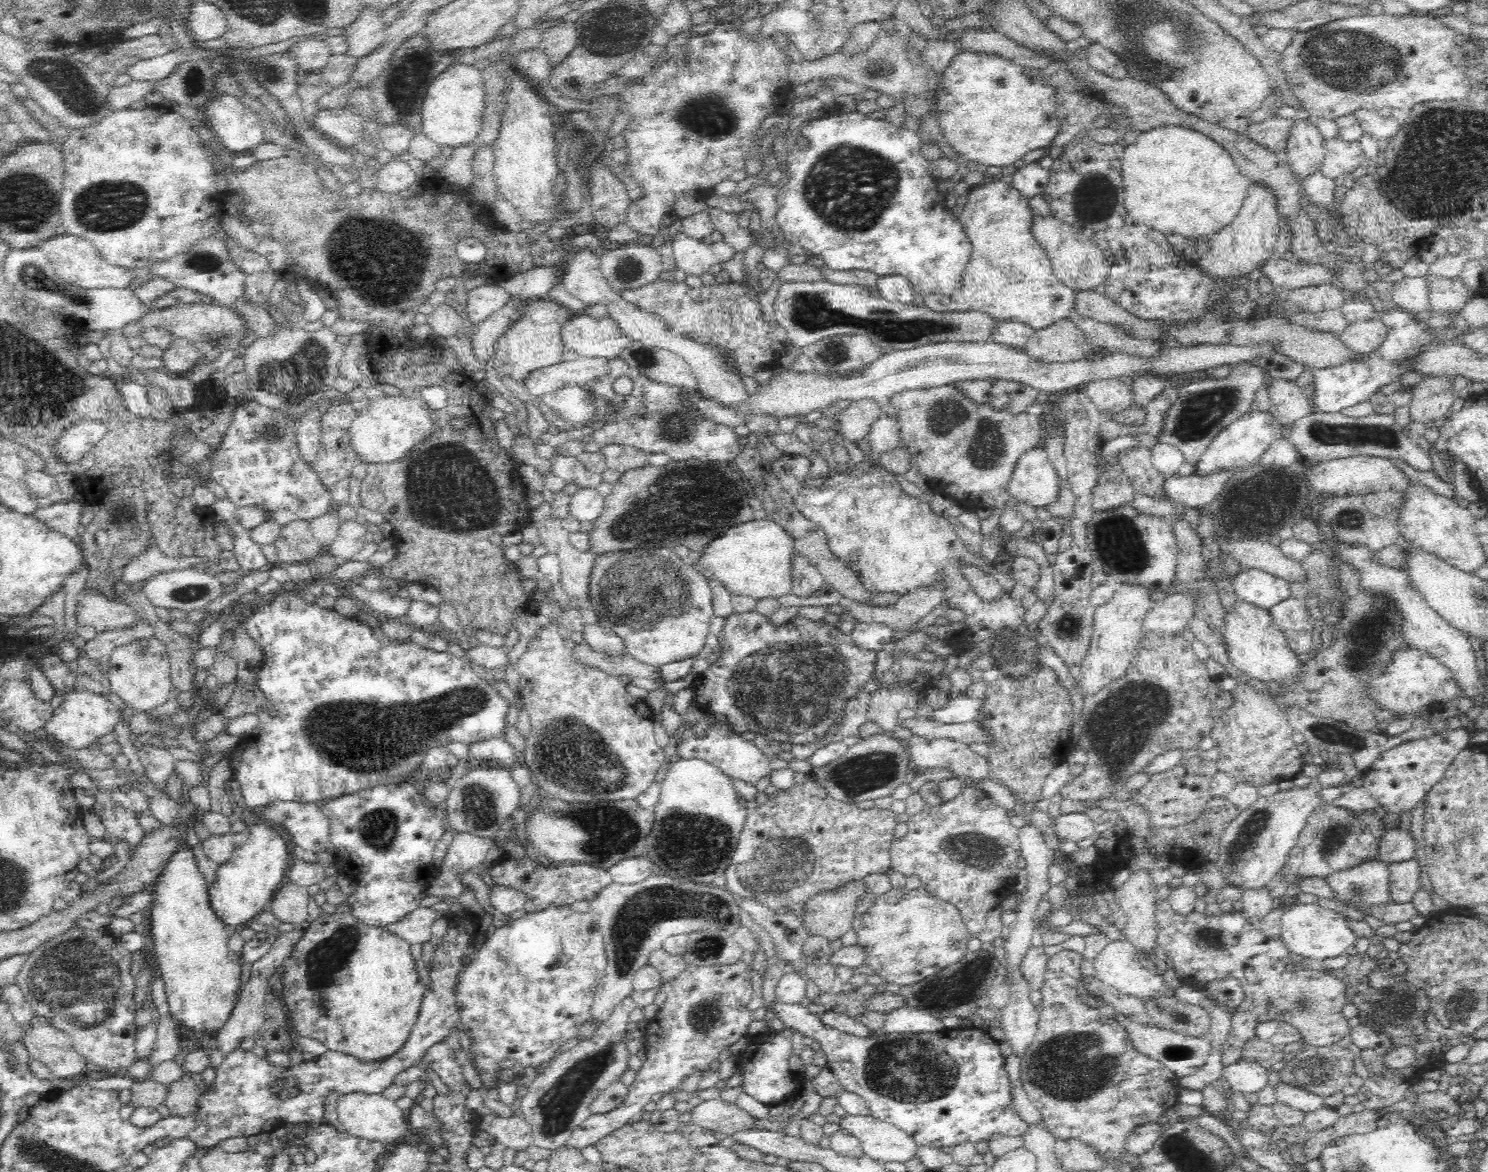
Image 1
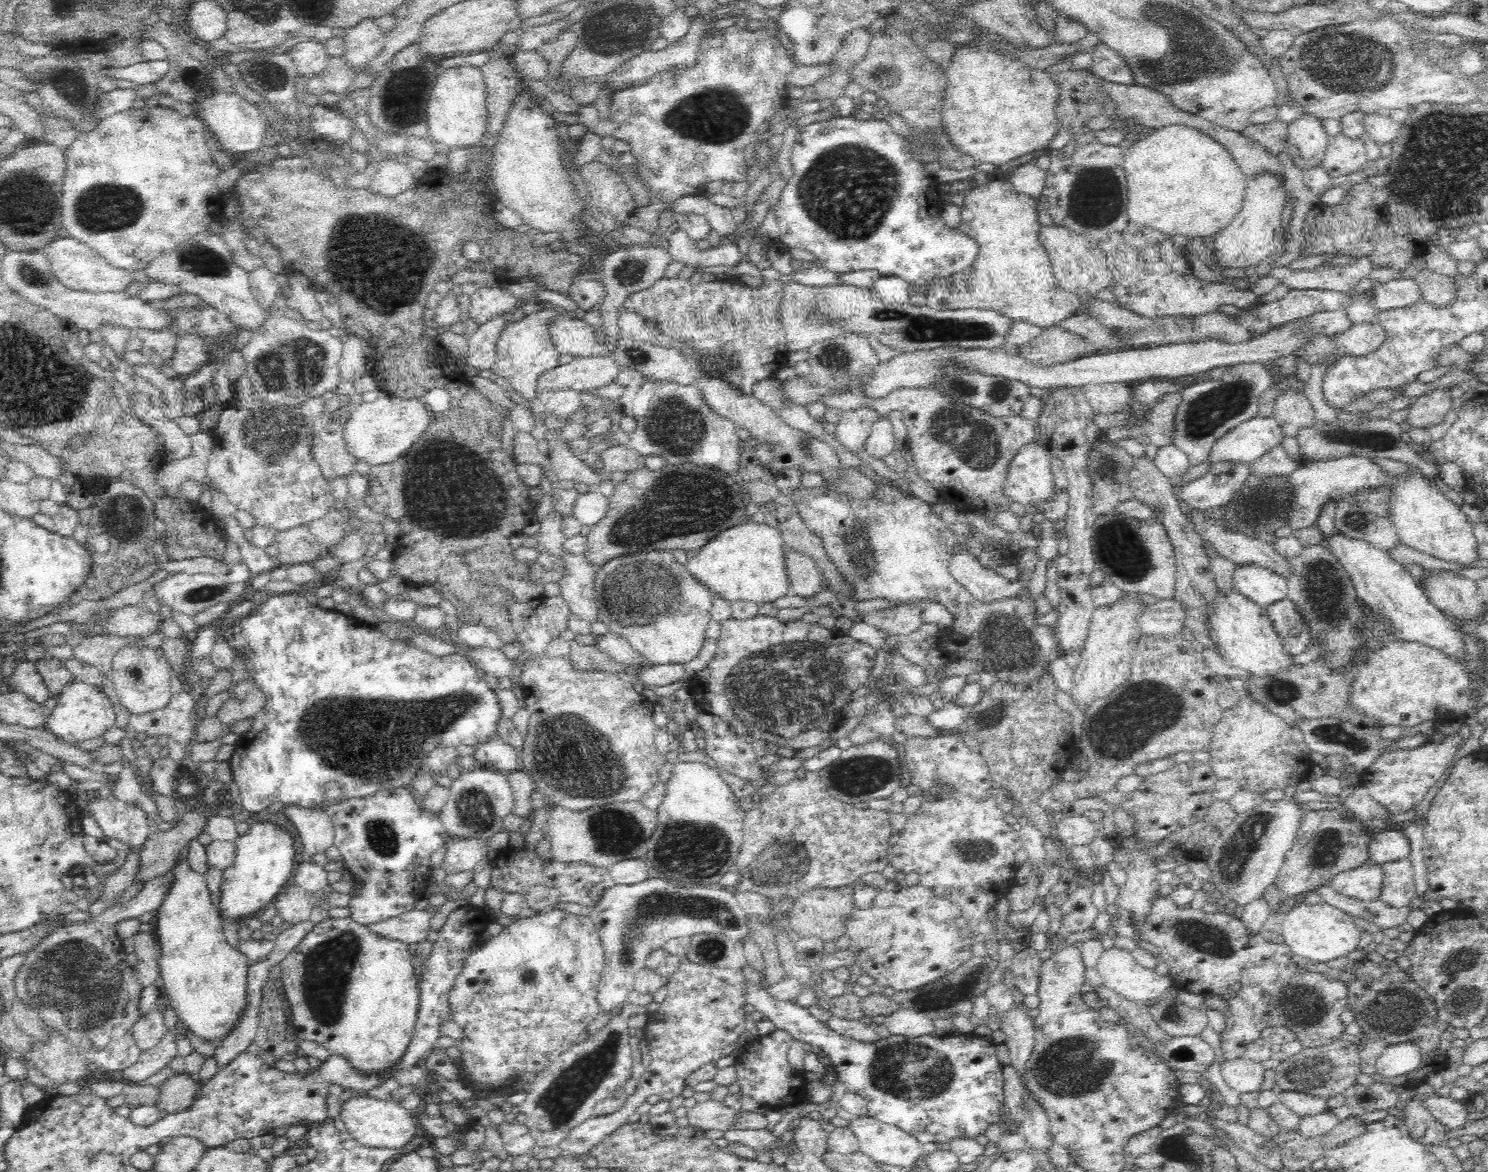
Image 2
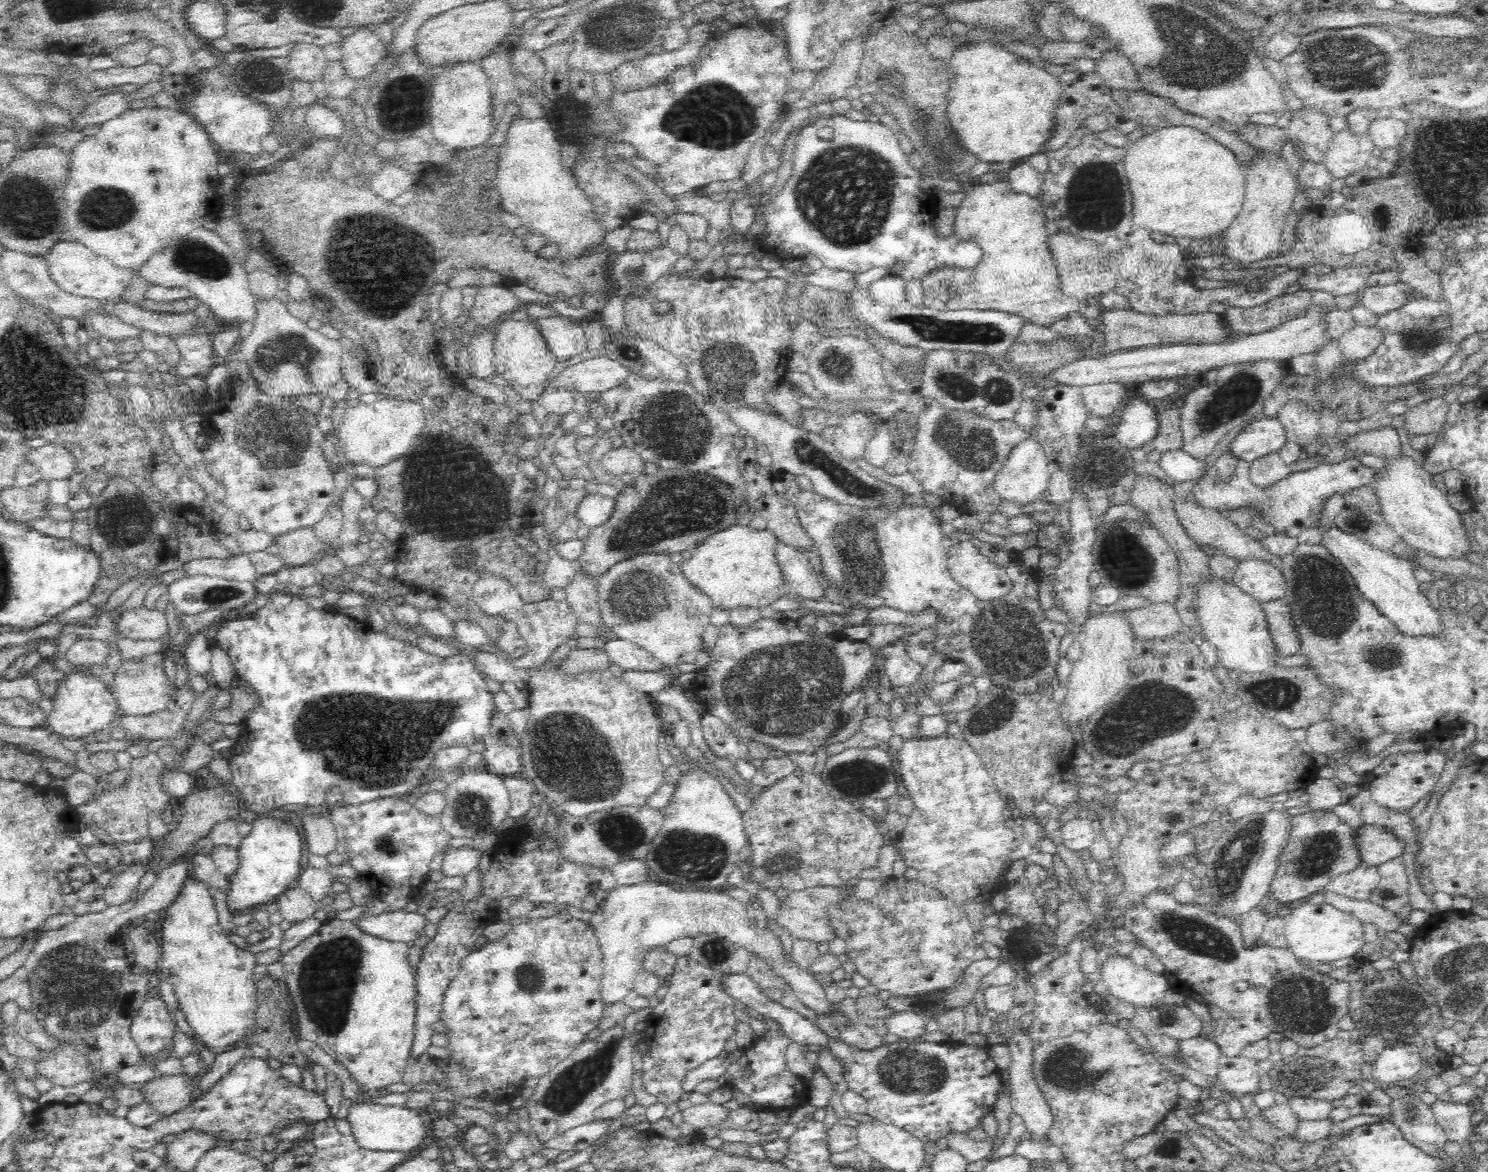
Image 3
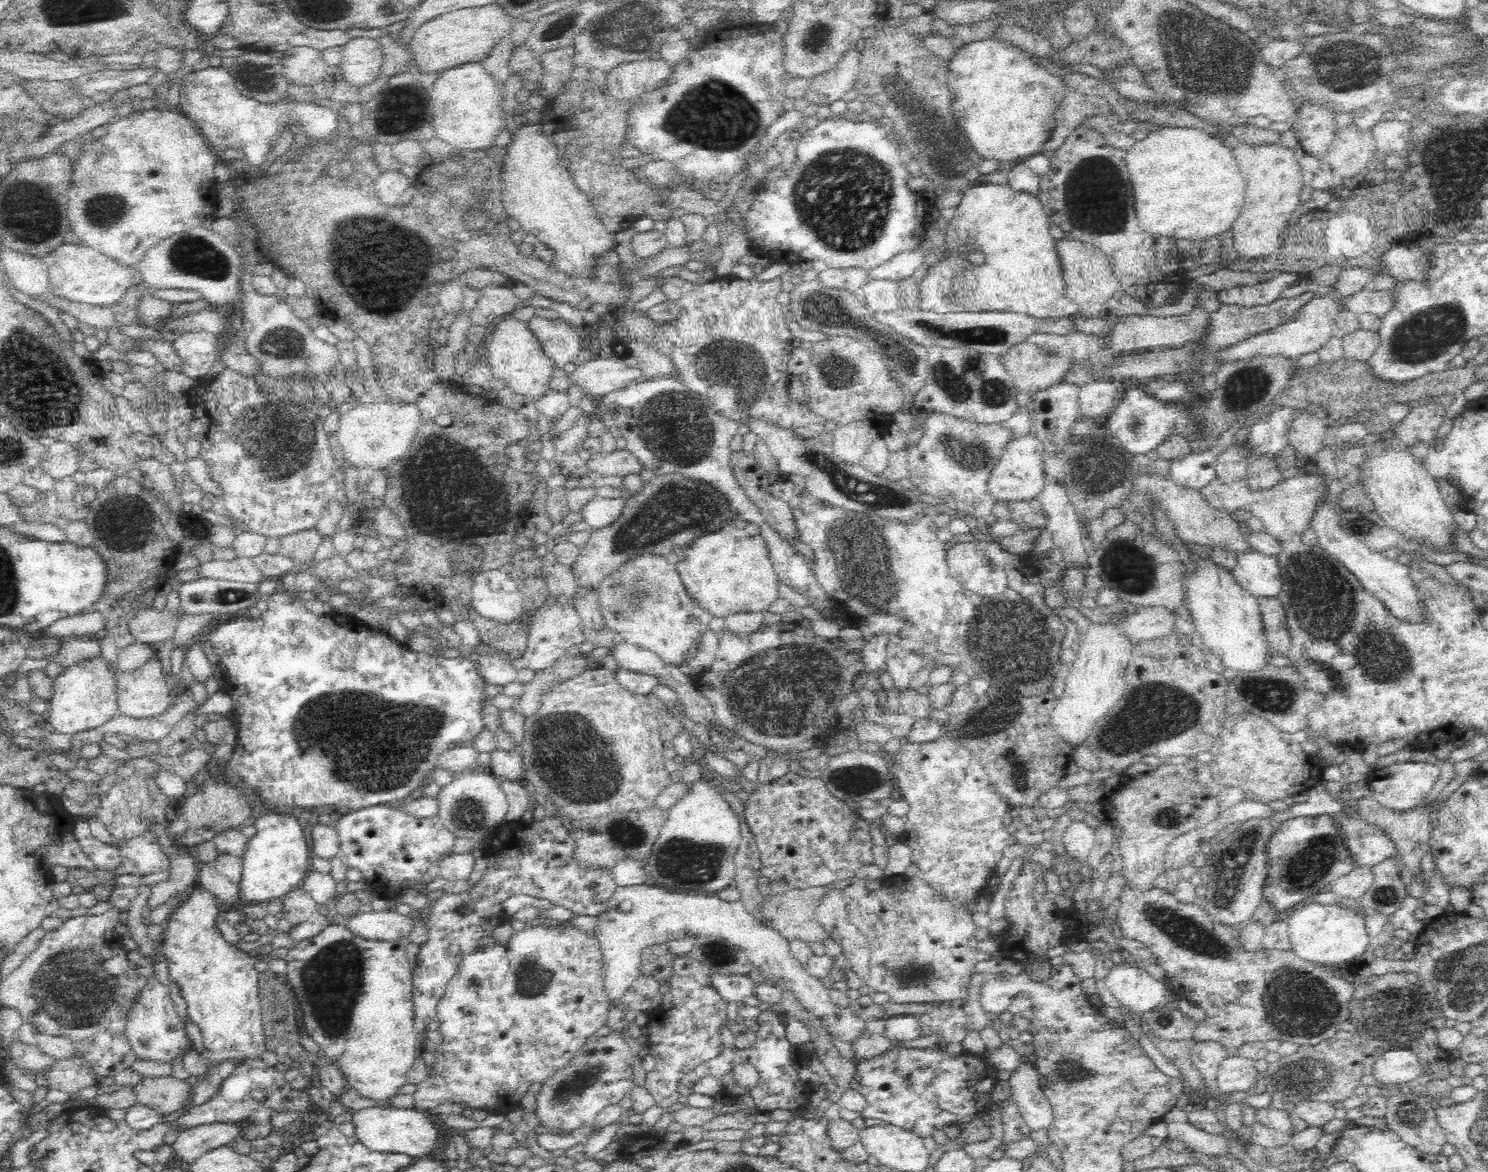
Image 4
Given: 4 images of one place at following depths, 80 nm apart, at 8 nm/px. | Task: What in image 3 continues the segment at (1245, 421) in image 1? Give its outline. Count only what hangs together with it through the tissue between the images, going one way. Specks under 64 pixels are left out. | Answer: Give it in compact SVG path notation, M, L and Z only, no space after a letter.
M1278 414L1248 423L1231 442L1230 451L1236 457L1250 462L1280 452L1287 436Z

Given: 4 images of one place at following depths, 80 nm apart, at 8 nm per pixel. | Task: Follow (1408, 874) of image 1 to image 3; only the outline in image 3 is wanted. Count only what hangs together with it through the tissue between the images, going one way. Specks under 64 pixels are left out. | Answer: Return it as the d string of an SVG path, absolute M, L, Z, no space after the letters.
M1401 857L1393 858L1377 866L1377 871L1380 880L1368 895L1368 902L1395 913L1409 902L1409 879L1403 860Z

